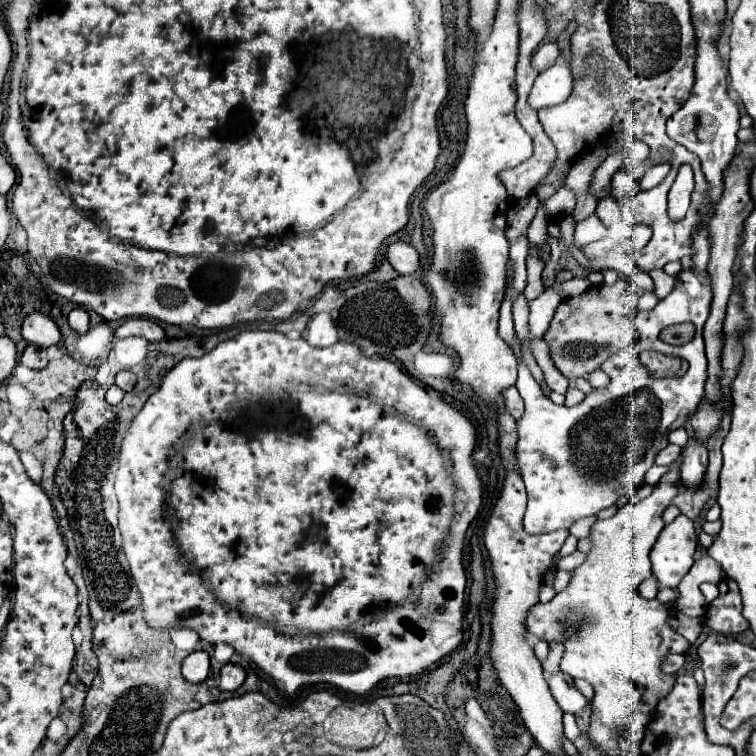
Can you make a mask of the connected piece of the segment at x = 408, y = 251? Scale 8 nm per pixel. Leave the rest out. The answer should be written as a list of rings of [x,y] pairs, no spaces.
[[[394,242],[388,246],[388,262],[398,270],[398,274],[414,274],[420,268],[420,254],[406,242]]]

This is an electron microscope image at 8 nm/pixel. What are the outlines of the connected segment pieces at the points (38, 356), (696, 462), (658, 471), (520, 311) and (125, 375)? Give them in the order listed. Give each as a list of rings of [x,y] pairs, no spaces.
[[[26,346],[24,354],[20,358],[20,364],[40,370],[40,368],[44,368],[48,364],[48,354],[46,354],[46,350],[40,350],[36,346]]]
[[[690,438],[688,444],[684,446],[684,456],[682,456],[682,466],[680,466],[680,478],[686,488],[696,488],[706,472],[708,466],[708,454],[706,446],[698,442],[696,438]]]
[[[652,466],[646,474],[646,484],[658,484],[666,472],[670,472],[668,466]]]
[[[518,294],[518,298],[514,300],[514,306],[512,306],[512,312],[514,312],[516,336],[522,340],[528,336],[528,300],[524,298],[524,294]]]
[[[118,372],[116,374],[116,384],[124,390],[124,392],[130,392],[132,388],[134,388],[134,384],[136,384],[136,374],[132,374],[132,372]]]

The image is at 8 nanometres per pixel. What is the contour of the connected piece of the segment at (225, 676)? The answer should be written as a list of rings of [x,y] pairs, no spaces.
[[[224,664],[220,670],[220,690],[224,692],[234,692],[242,686],[246,678],[246,672],[238,664]]]

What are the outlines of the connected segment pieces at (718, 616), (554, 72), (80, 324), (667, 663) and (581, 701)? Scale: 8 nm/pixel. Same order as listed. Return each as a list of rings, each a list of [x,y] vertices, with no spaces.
[[[726,578],[718,586],[720,586],[720,594],[714,602],[708,604],[704,624],[720,634],[740,634],[748,630],[750,626],[742,616],[742,600],[740,600],[738,584]]]
[[[558,62],[550,68],[546,68],[534,82],[534,88],[530,92],[528,104],[536,110],[544,106],[554,106],[562,104],[568,100],[572,92],[574,80],[572,80],[572,70],[568,62]]]
[[[74,308],[74,310],[70,312],[70,316],[68,316],[68,324],[70,324],[70,328],[74,328],[76,332],[84,334],[84,332],[88,330],[88,312],[82,310],[82,308]]]
[[[670,654],[666,660],[664,660],[664,666],[662,670],[668,672],[668,674],[676,674],[680,672],[684,666],[684,654]]]
[[[556,672],[552,676],[548,676],[548,686],[550,686],[550,694],[554,696],[554,700],[558,702],[558,706],[562,708],[562,712],[570,712],[576,714],[580,710],[584,710],[590,702],[576,690],[572,678],[568,674]]]

